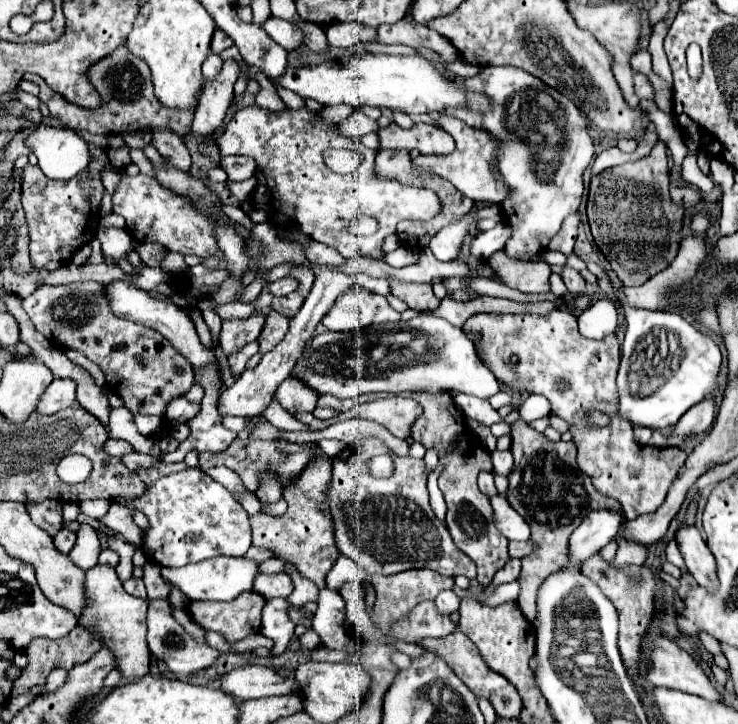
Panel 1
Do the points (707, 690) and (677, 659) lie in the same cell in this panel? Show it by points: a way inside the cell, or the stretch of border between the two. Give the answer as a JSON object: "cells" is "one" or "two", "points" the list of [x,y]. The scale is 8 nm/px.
{"cells":"one","points":[[693,675]]}

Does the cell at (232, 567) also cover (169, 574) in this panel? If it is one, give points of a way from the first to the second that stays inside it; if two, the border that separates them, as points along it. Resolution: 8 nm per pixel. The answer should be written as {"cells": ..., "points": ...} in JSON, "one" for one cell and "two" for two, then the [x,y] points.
{"cells":"one","points":[[224,583]]}

